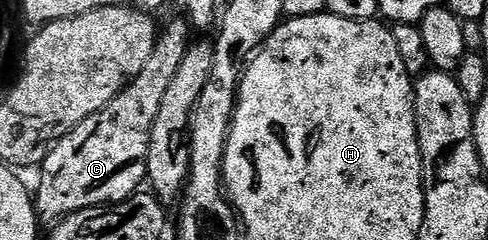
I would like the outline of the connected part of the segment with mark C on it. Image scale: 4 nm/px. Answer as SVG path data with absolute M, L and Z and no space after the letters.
M179 17L175 23L170 23L158 36L154 44L152 57L148 57L148 65L140 69L140 73L127 83L124 90L104 109L92 113L69 135L65 135L60 142L55 143L48 153L48 157L40 164L42 176L38 179L38 195L36 191L36 210L43 220L61 221L68 215L75 215L78 211L87 211L89 207L104 207L116 203L124 203L136 194L138 187L147 182L146 158L150 144L150 130L156 121L156 113L160 113L160 101L164 101L164 92L172 77L180 70L180 61L184 61L184 53L192 42L192 28L185 18Z

